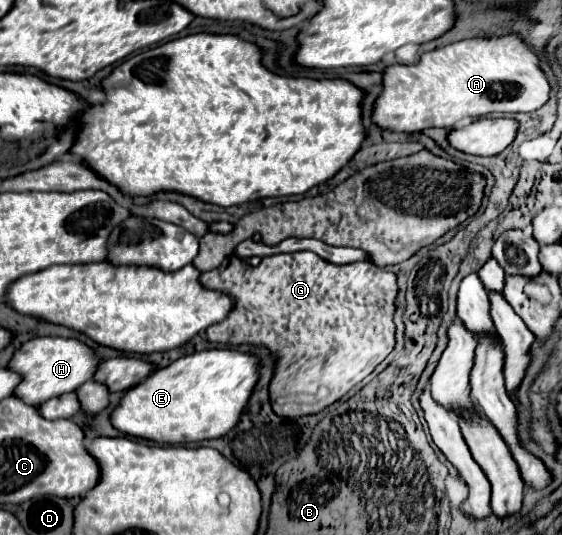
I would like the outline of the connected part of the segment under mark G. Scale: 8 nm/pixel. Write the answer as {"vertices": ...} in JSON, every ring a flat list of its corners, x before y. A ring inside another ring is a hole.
{"vertices":[[313,251,277,253,263,257,257,267,251,267,237,257,227,257,221,267,201,273,199,283,205,289,227,293,233,299,233,313,225,321,205,329,205,337,219,345,255,345,269,349,275,357,275,371,269,383,269,401,275,415,285,419,297,419,303,415,315,415,341,399,359,381,363,381,391,351,395,345,395,275,369,261,357,261,349,265,333,265,323,261]]}

